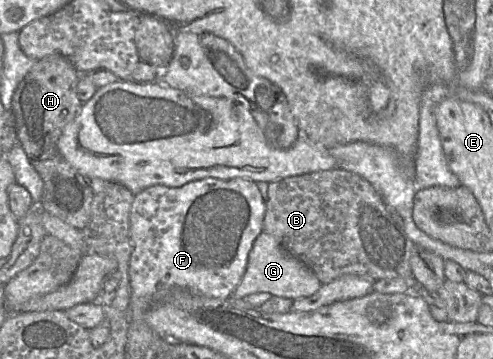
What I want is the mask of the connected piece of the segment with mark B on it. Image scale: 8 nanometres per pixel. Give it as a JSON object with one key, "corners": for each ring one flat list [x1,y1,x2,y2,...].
{"corners":[[340,168,307,173,297,176,290,176,277,181,269,182,268,193,266,198,266,209,263,220,263,231,271,234,280,245,288,250,292,255,308,266,322,284,328,283,342,275,354,274,363,277,369,277,374,280,388,278,403,278,407,285,406,293,409,295,419,295,416,293,416,284,419,283,413,276,410,267,410,257,414,248,414,243,408,237,404,230,404,221,400,214,390,208,374,189,374,187,363,177,356,173,346,171]]}

